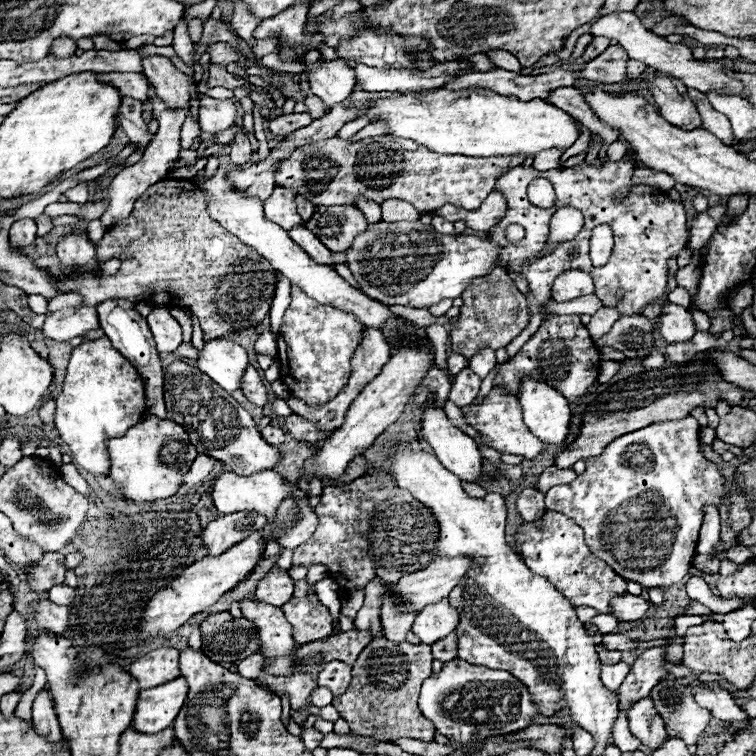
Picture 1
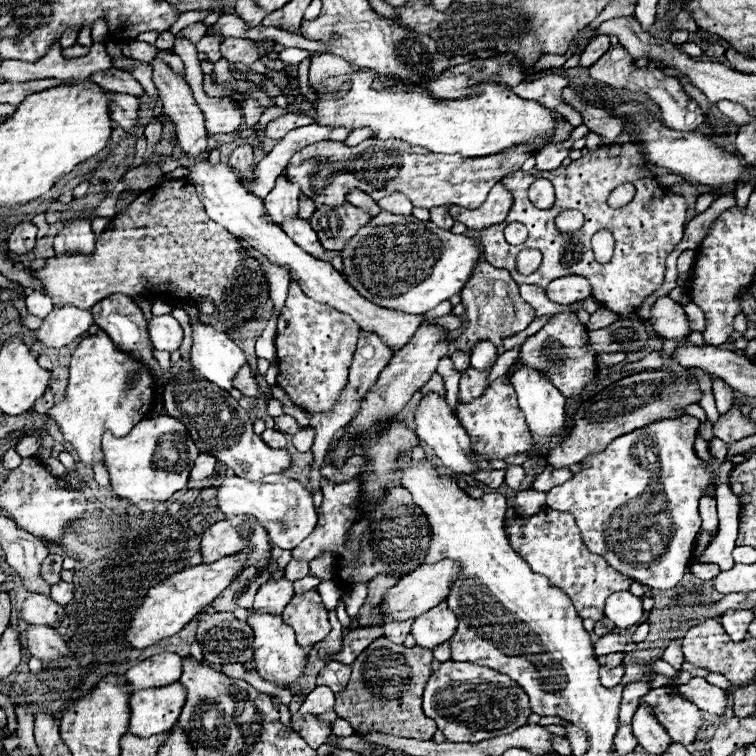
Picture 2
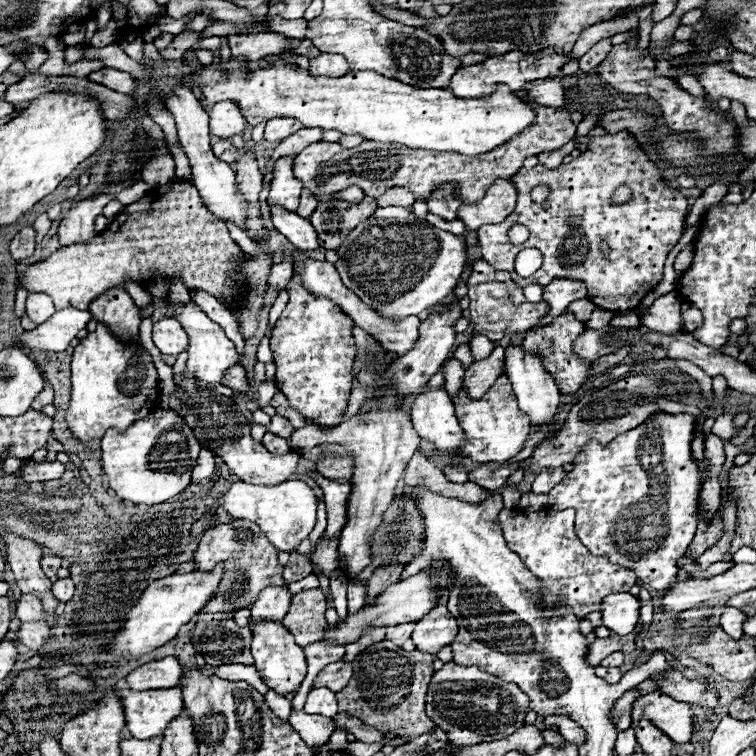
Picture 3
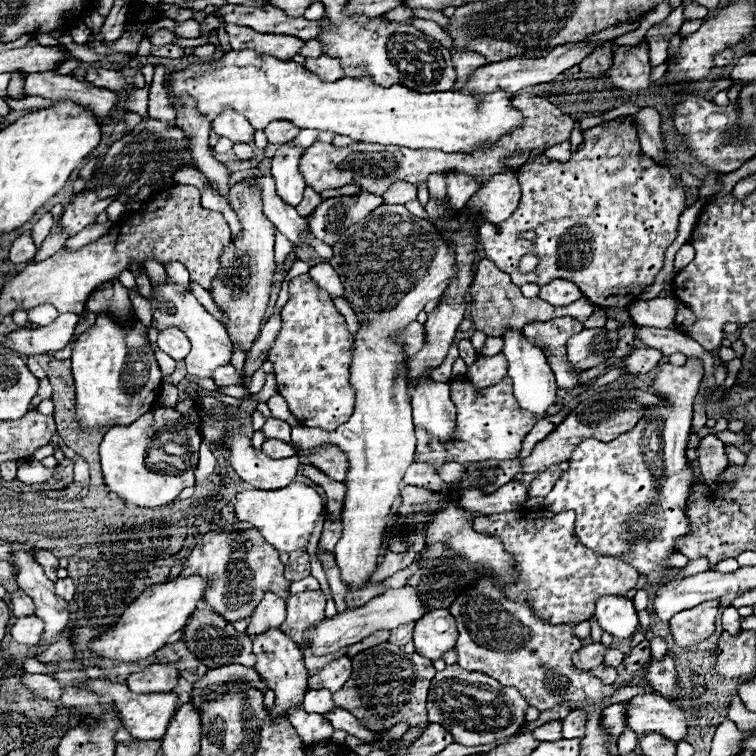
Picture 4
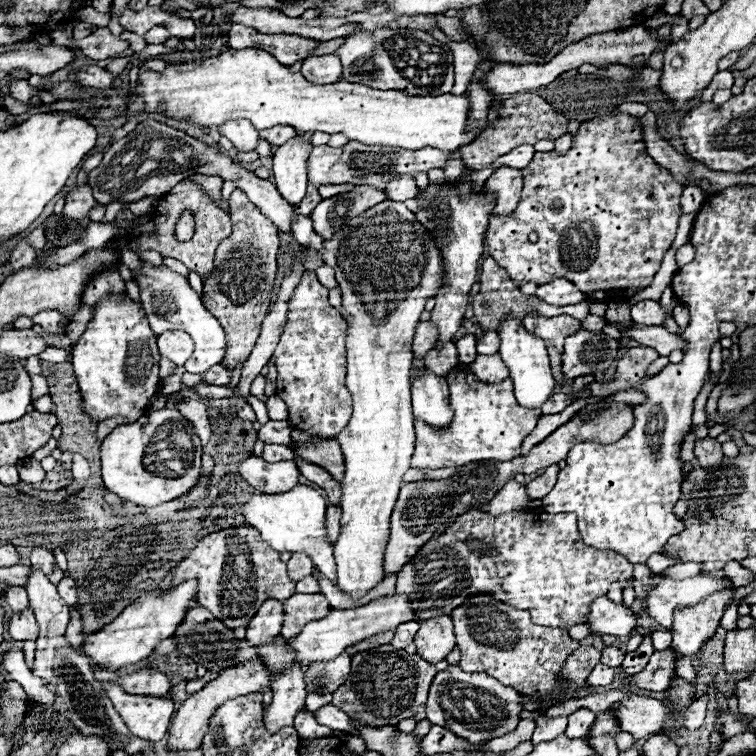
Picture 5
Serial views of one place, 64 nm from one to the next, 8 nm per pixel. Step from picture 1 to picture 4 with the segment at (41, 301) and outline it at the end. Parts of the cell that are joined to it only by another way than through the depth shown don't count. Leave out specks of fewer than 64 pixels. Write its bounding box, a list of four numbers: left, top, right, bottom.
[27,303,58,326]

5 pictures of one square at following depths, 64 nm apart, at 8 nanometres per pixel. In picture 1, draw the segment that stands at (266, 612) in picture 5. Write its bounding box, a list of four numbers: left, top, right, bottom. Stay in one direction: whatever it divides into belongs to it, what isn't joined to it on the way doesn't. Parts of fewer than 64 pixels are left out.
[254,570,294,608]

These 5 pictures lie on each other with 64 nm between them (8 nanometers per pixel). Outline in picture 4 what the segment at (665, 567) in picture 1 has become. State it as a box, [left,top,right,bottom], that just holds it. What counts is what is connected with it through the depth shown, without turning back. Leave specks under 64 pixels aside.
[544,356,704,584]

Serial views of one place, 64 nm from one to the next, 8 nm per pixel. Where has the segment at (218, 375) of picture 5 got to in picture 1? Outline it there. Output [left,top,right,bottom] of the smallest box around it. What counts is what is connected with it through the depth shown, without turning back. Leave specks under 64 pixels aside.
[240,366,270,406]

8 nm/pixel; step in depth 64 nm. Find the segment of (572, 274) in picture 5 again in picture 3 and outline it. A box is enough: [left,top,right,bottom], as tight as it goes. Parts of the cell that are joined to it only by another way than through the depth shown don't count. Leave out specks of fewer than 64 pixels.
[478,126,688,312]

